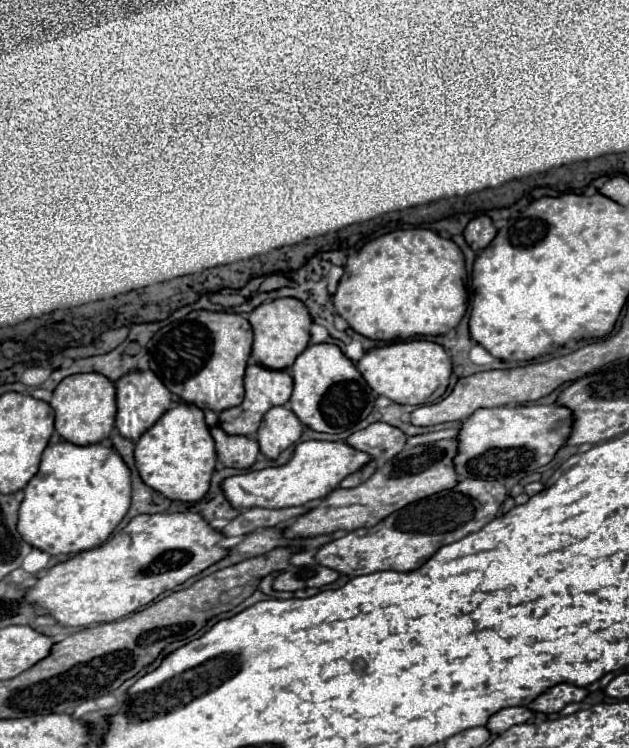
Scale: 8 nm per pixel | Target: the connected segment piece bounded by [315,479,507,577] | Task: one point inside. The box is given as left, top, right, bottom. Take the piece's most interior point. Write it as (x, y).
(405, 539)

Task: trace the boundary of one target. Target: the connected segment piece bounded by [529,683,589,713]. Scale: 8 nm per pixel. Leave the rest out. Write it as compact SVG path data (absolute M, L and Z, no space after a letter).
M561 683L551 687L549 691L545 691L543 695L539 695L529 709L541 711L541 713L557 713L561 711L565 705L569 703L577 703L583 701L587 697L587 689L585 687L577 687L577 685L569 685L569 683Z

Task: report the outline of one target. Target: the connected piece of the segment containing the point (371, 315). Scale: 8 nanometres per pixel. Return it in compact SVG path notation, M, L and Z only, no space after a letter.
M407 229L393 231L375 241L369 241L359 255L349 257L345 275L339 281L333 303L337 313L349 323L353 331L373 341L395 343L415 337L445 335L459 325L467 311L465 293L465 259L461 249L451 241L443 239L429 229Z

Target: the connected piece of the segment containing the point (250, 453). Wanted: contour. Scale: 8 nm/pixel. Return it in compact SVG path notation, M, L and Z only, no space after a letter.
M211 427L211 437L217 447L217 459L223 467L231 469L249 469L259 453L259 445L255 439L227 435L219 427Z

